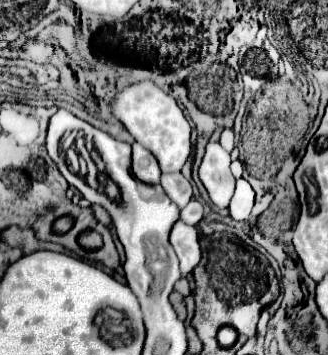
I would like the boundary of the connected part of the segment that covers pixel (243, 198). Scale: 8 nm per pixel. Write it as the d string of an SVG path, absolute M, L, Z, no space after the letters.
M239 175L239 177L237 177L237 189L235 189L233 201L231 201L231 205L229 205L229 213L231 213L231 217L233 217L235 221L241 221L241 219L239 219L241 215L235 217L235 207L237 207L237 211L241 213L243 207L245 207L245 211L247 211L249 207L253 209L253 203L255 203L255 191L253 191L251 185Z

